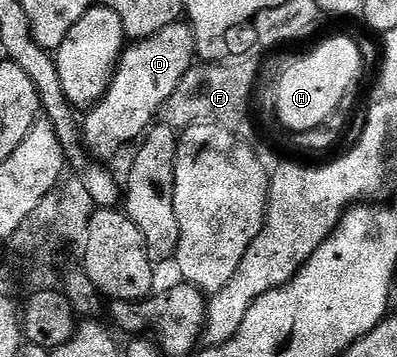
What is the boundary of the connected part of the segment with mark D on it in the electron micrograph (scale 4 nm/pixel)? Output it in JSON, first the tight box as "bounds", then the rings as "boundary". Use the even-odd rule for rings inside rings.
{"bounds":[81,21,197,161],"boundary":[[[179,21],[170,23],[168,27],[158,31],[156,35],[132,42],[130,46],[131,48],[128,46],[120,55],[118,66],[107,91],[100,97],[99,102],[86,112],[86,115],[88,114],[87,120],[83,119],[81,123],[83,144],[87,151],[99,161],[113,160],[126,148],[123,147],[126,143],[133,142],[132,144],[134,144],[156,122],[157,116],[169,101],[169,97],[177,89],[181,77],[185,77],[185,73],[196,62],[197,40],[192,35],[190,26]]]}

